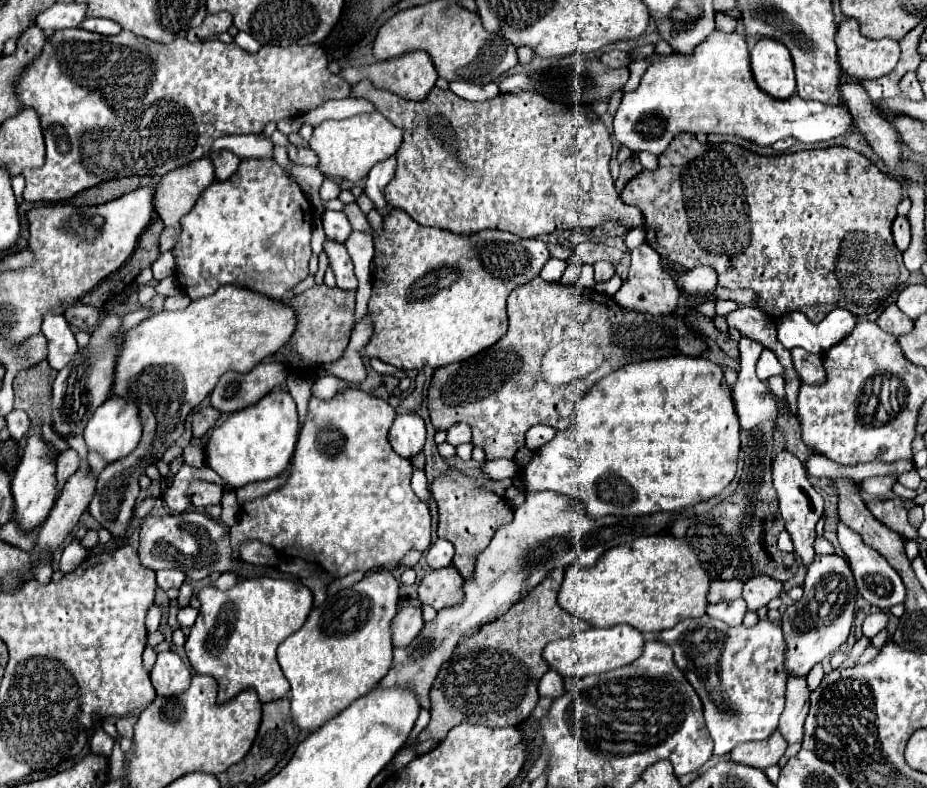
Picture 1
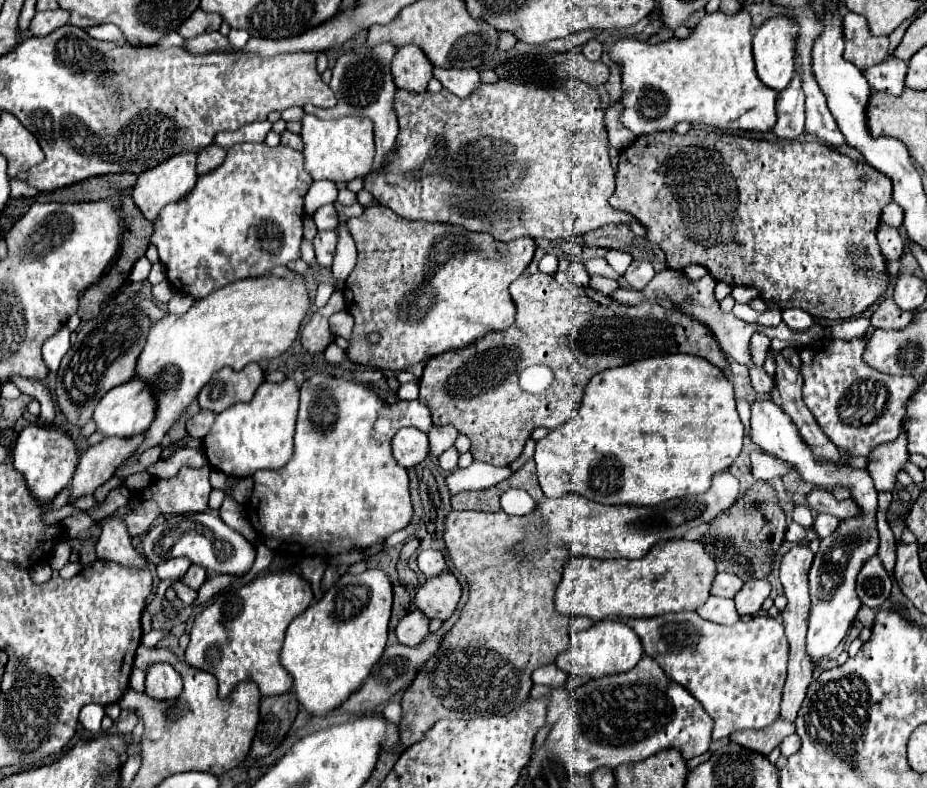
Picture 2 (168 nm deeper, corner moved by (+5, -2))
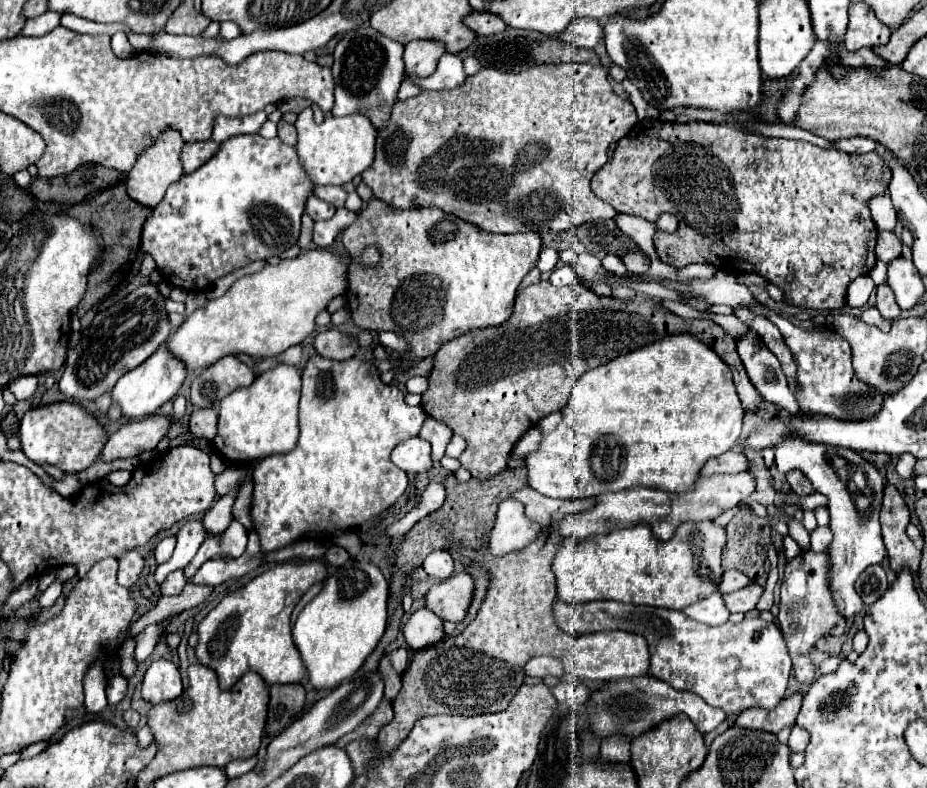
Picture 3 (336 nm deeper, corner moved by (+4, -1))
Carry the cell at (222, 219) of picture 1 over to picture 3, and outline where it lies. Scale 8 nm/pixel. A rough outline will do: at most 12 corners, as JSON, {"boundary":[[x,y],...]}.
{"boundary":[[234,136],[182,176],[140,248],[206,290],[296,244],[296,148]]}

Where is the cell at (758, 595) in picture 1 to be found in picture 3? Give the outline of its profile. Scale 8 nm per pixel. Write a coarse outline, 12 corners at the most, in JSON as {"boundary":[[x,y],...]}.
{"boundary":[[752,582],[738,592],[724,594],[730,612],[756,608],[764,588]]}

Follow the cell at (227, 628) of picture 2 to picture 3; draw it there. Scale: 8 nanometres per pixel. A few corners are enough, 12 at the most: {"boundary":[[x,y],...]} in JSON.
{"boundary":[[320,562],[274,564],[198,624],[196,658],[230,690],[306,668],[290,616]]}

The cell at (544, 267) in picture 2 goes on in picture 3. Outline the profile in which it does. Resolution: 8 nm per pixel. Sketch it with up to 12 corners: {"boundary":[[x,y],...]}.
{"boundary":[[542,248],[538,270],[552,272],[558,262],[558,252]]}

